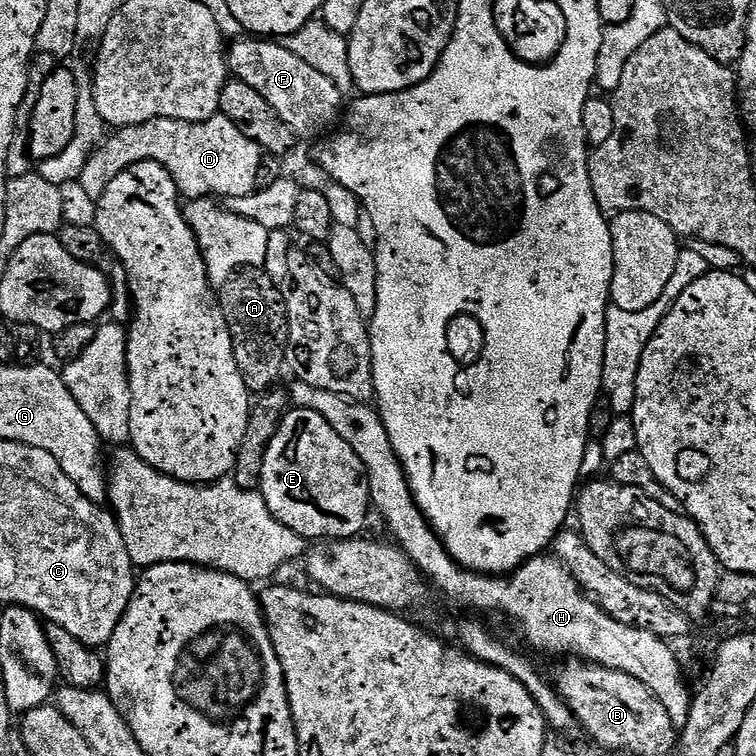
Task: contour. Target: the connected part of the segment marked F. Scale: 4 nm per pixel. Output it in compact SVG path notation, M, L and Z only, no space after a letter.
M236 38L227 45L226 59L229 73L246 82L246 86L258 90L258 94L270 102L278 118L282 118L301 141L311 142L315 136L323 137L323 132L336 119L336 123L341 119L346 104L345 93L340 92L326 74L318 74L314 66L302 62L298 54L290 54L283 43L268 38Z

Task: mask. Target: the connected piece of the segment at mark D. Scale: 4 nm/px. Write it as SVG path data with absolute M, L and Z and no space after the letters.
M222 114L212 116L206 122L182 122L162 118L141 124L131 124L129 128L115 129L88 157L78 181L87 194L98 198L104 193L106 186L110 186L110 182L114 182L114 178L118 178L118 174L122 174L122 170L126 170L138 162L158 162L174 178L177 193L181 197L187 198L189 201L200 197L220 198L218 196L233 200L257 191L256 179L260 176L260 156L262 157L262 149L253 140L246 138L246 134L242 134L242 130L237 124L230 122L230 118L226 118Z

